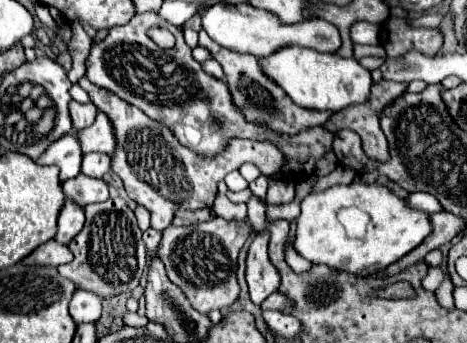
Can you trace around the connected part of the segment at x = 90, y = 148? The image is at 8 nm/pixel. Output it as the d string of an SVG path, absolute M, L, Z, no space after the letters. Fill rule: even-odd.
M98 110L92 126L78 132L78 138L80 138L84 154L88 152L104 152L110 156L114 154L114 146L116 146L114 126L110 126L110 118L106 118L102 110Z

